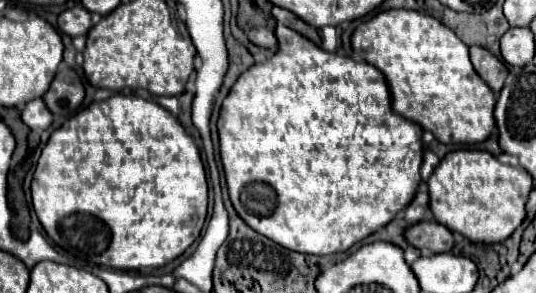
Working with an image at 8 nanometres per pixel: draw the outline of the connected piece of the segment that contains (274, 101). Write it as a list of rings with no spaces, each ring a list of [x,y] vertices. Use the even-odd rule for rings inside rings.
[[[276,26],[276,38],[278,38],[278,50],[272,58],[268,58],[262,64],[250,66],[246,72],[240,74],[236,84],[230,88],[228,96],[222,102],[220,116],[218,116],[218,138],[220,138],[220,160],[224,166],[224,176],[228,180],[228,194],[232,200],[234,210],[238,216],[250,224],[252,230],[266,236],[268,240],[302,254],[316,254],[326,256],[334,252],[346,252],[352,244],[364,240],[378,228],[386,226],[394,216],[408,206],[408,200],[416,194],[416,184],[420,184],[420,164],[422,164],[422,128],[404,120],[400,114],[396,114],[390,106],[390,92],[388,84],[382,76],[382,72],[366,62],[354,62],[348,56],[338,56],[324,52],[314,42],[304,38],[298,32],[292,32],[286,26]],[[254,184],[266,184],[274,190],[276,196],[258,196],[256,190],[252,190]]]

